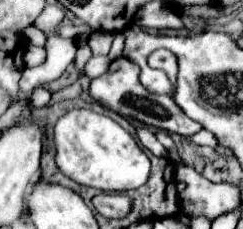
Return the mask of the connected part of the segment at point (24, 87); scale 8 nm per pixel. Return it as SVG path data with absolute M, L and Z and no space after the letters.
M49 36L47 38L47 60L34 68L25 68L23 78L19 82L19 96L31 92L37 86L45 86L57 80L65 68L73 62L75 58L75 40L71 38L61 38L61 36Z

